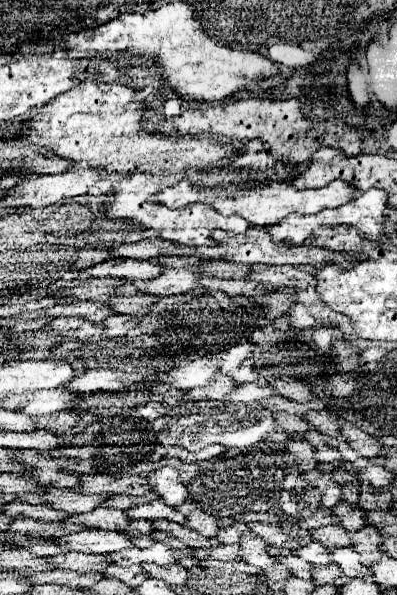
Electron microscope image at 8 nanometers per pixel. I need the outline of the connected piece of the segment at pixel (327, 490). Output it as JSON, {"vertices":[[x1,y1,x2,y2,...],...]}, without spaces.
{"vertices":[[319,477,317,481,313,481,313,487,317,487,321,491,321,505,323,507,335,507,341,501,341,487,333,481,325,481,325,477]]}

